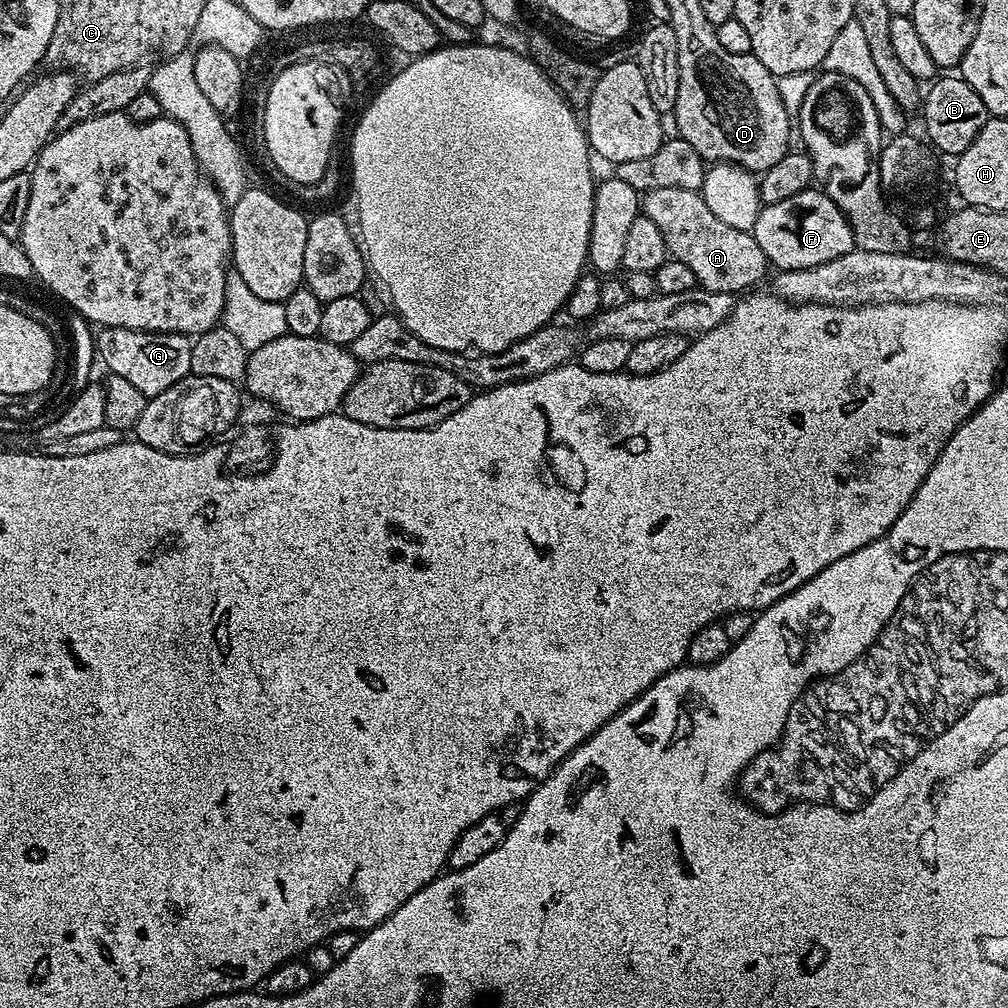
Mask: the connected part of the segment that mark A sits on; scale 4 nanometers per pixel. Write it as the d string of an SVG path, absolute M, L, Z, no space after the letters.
M677 188L650 190L642 196L642 215L658 225L662 238L666 238L669 257L686 262L686 266L694 270L694 278L703 291L740 294L756 286L751 284L758 283L764 271L769 271L768 259L762 254L762 246L758 246L755 236L722 222L700 192Z

